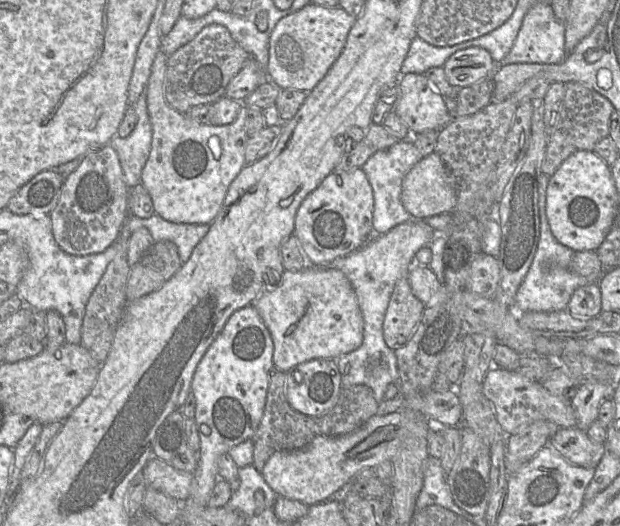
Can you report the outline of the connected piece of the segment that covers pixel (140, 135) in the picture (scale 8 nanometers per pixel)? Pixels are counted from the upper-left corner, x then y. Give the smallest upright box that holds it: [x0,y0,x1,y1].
[109,94,152,188]

